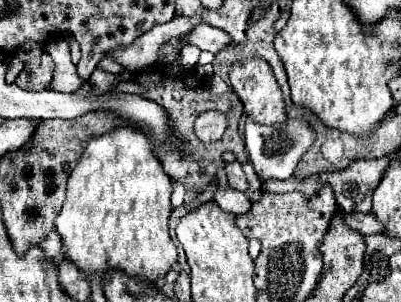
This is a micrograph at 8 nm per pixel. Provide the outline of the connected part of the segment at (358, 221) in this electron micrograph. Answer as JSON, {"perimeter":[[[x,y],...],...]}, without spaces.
{"perimeter":[[[343,213],[345,219],[349,219],[349,223],[353,225],[353,229],[361,231],[363,235],[377,235],[377,233],[385,233],[385,225],[381,225],[381,221],[369,213],[369,215],[361,215],[361,213]]]}

